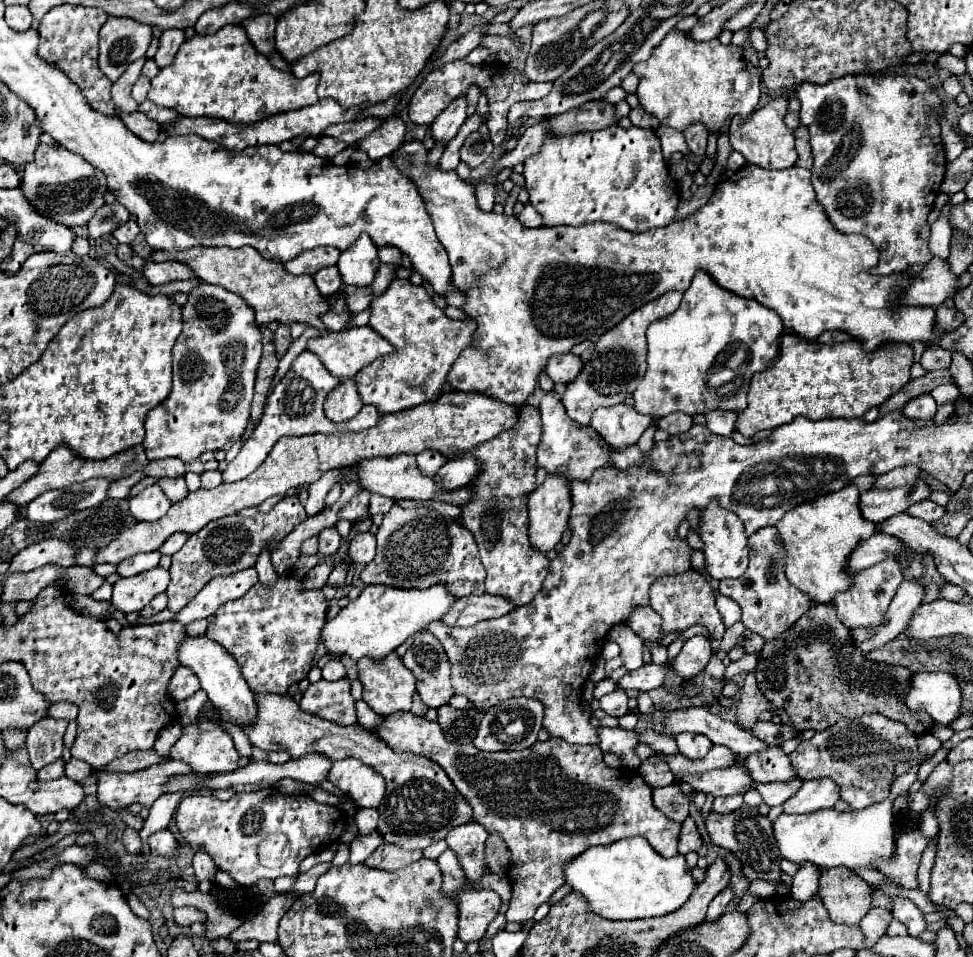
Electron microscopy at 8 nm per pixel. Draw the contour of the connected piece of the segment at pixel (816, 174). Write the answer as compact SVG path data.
M858 74L858 76L842 76L842 78L830 80L826 84L808 84L806 82L796 90L796 96L802 102L800 122L804 126L808 126L808 130L810 130L810 144L812 144L812 158L814 158L814 166L810 172L812 172L814 192L818 196L818 202L822 202L822 206L826 208L830 222L846 234L866 234L874 242L874 246L880 250L880 262L872 270L872 274L888 276L894 272L908 270L912 266L928 264L932 260L932 254L928 250L930 226L926 224L926 216L930 214L930 210L934 206L934 200L938 196L938 190L940 190L940 184L942 184L944 172L946 172L946 156L944 156L944 146L942 146L942 138L940 138L940 118L944 114L946 104L940 100L940 96L934 92L934 88L926 80L920 80L916 76Z

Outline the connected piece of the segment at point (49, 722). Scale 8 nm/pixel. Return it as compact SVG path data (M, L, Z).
M46 718L46 722L38 722L38 726L32 726L28 730L26 748L34 770L48 766L62 756L62 750L64 750L62 738L64 738L66 726L68 726L66 720Z

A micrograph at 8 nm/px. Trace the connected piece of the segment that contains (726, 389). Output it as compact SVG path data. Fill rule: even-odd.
M700 270L684 292L680 308L670 318L652 322L648 328L648 370L634 392L636 410L656 414L656 418L672 412L708 414L712 410L746 410L750 378L772 366L782 334L782 322L776 312L754 300L734 296ZM736 350L742 350L742 366L730 370L726 368L726 360Z

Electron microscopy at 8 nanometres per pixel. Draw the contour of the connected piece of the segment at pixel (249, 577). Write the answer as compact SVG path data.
M248 568L242 572L236 572L228 578L214 578L204 586L202 594L198 594L198 598L190 600L190 606L186 606L186 610L180 610L176 614L176 620L182 622L184 626L200 620L200 618L208 618L212 614L216 614L216 610L226 604L228 600L236 600L240 596L244 596L254 584L258 582L258 574L256 568Z

